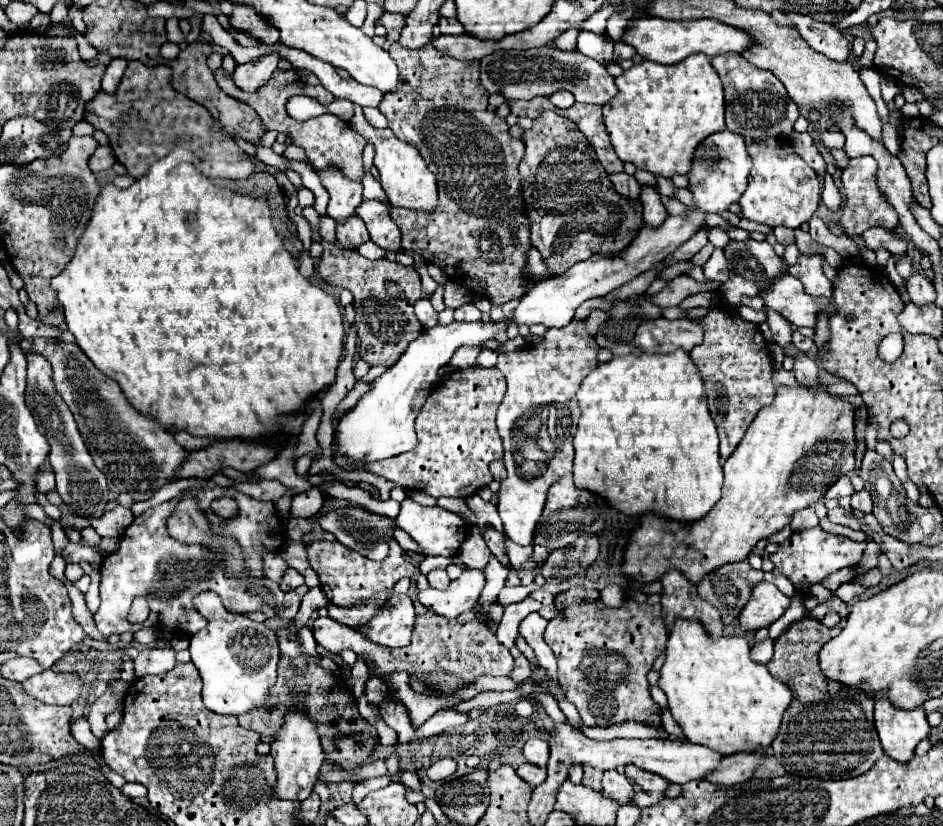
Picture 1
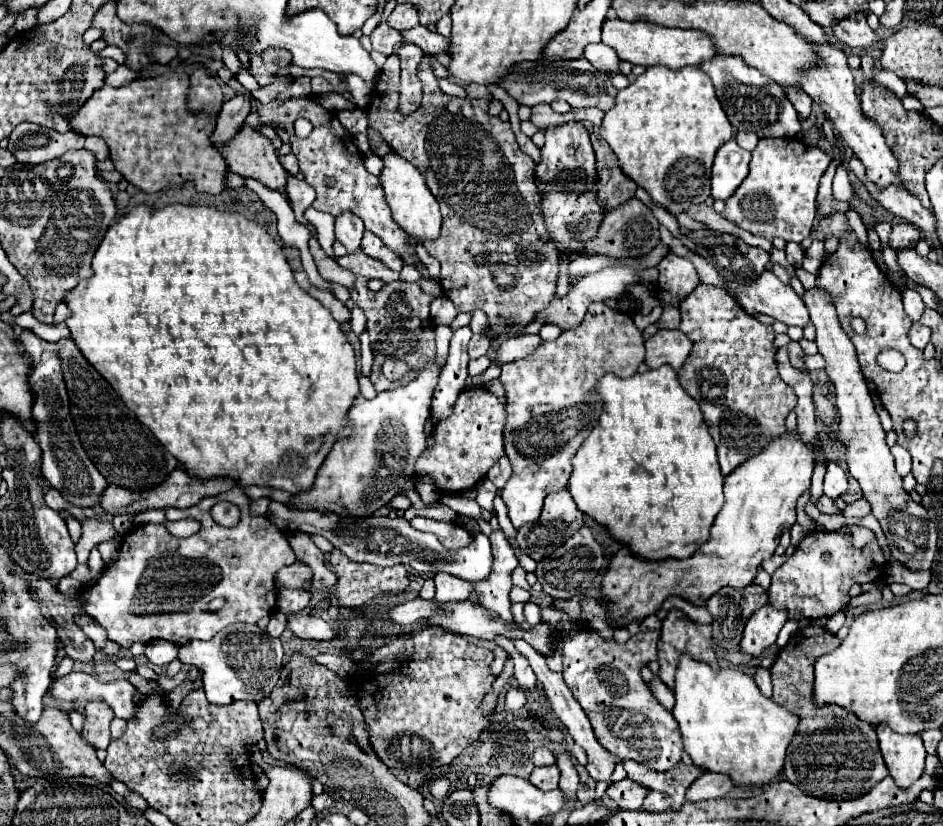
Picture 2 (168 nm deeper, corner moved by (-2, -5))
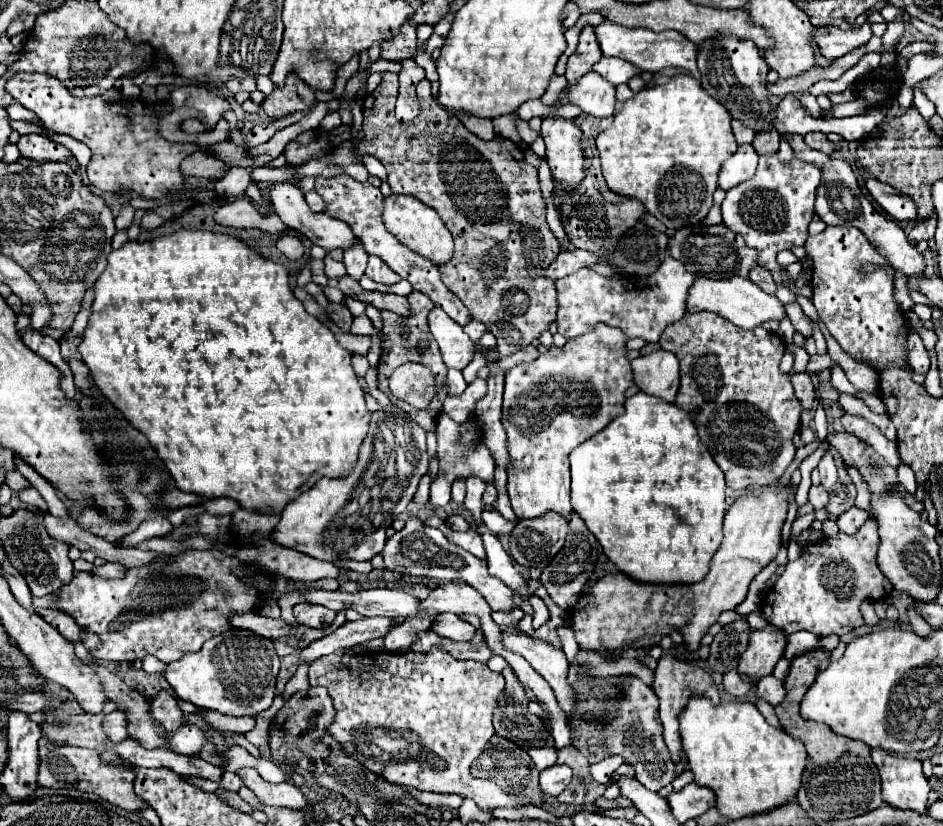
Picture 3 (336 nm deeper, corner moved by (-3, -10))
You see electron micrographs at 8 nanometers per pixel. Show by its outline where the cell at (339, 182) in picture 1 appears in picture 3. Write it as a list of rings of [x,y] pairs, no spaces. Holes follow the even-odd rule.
[[[354,240],[350,248],[344,250],[344,264],[346,264],[346,272],[350,276],[354,276],[354,280],[360,280],[360,276],[366,270],[366,260],[368,260],[368,252],[364,250],[364,244],[360,240]]]

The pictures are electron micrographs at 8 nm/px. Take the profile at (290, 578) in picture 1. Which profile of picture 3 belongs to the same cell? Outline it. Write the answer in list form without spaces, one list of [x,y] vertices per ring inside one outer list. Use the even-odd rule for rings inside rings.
[[[308,602],[296,604],[292,608],[292,612],[294,612],[298,624],[306,624],[310,628],[326,628],[336,618],[336,614],[332,614],[332,610],[328,610],[326,606],[308,604]]]

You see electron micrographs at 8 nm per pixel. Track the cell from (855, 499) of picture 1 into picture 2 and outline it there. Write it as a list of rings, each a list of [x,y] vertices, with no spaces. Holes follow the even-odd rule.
[[[863,497],[843,509],[843,515],[849,517],[849,519],[861,519],[861,517],[865,517],[865,515],[869,515],[869,513],[871,513],[871,505],[869,505]]]

